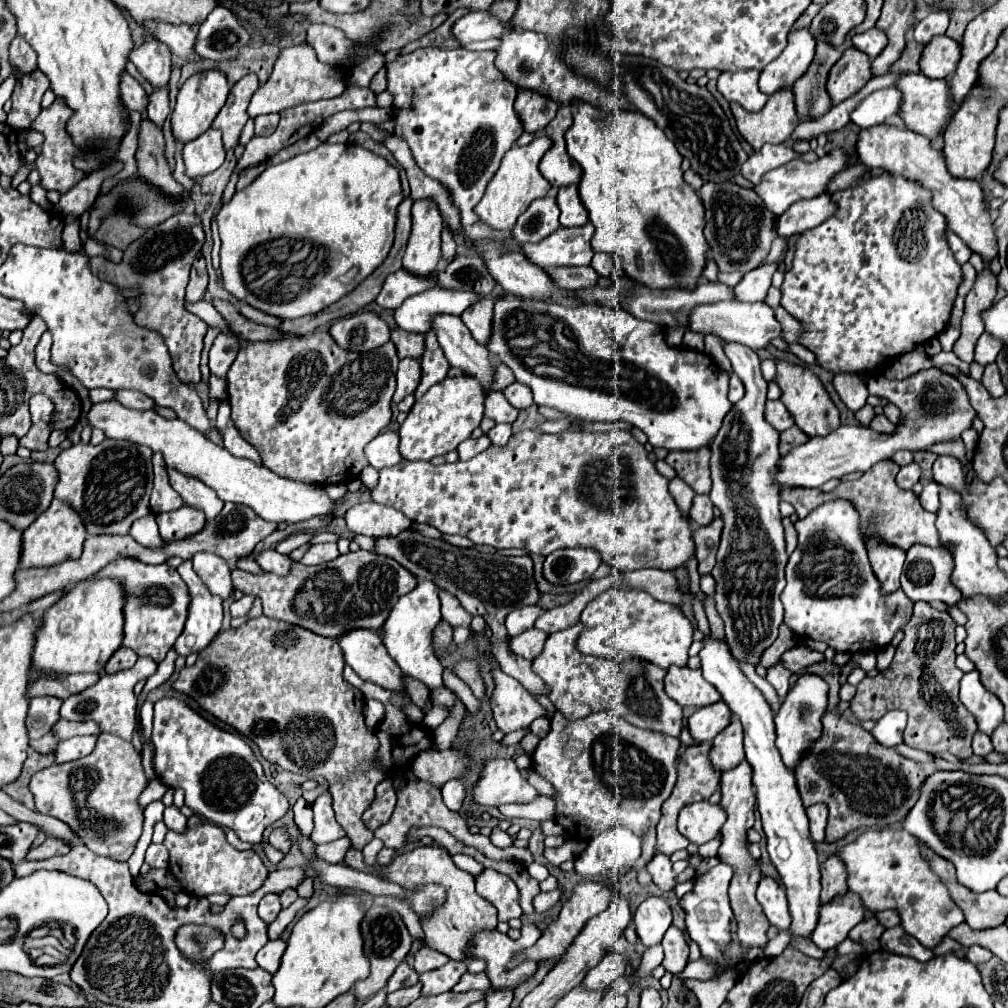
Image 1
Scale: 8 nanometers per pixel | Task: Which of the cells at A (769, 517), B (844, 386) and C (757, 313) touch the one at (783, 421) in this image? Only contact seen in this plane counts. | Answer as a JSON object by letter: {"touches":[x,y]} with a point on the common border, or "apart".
{"A":{"touches":[767,420]},"B":"apart","C":"apart"}

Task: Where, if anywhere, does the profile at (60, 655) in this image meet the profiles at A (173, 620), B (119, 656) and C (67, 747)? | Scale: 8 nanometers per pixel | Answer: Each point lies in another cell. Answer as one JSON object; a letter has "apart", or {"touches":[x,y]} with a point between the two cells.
{"A":{"touches":[124,603]},"B":{"touches":[110,657]},"C":"apart"}

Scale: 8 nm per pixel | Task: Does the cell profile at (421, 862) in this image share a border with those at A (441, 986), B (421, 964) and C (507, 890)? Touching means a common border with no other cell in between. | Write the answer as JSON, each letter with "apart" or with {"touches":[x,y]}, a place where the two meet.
{"A":{"touches":[457,960]},"B":{"touches":[437,951]},"C":{"touches":[486,900]}}

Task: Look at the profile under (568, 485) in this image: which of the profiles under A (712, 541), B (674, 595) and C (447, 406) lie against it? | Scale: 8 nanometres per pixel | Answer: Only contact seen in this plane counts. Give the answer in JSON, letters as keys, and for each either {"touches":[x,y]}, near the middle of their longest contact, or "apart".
{"A":{"touches":[694,542]},"B":{"touches":[647,568]},"C":{"touches":[416,460]}}

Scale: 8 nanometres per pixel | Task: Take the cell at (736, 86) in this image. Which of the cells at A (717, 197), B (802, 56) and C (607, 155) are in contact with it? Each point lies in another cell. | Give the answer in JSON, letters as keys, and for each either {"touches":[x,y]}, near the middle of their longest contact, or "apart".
{"A":"apart","B":{"touches":[758,85]},"C":"apart"}

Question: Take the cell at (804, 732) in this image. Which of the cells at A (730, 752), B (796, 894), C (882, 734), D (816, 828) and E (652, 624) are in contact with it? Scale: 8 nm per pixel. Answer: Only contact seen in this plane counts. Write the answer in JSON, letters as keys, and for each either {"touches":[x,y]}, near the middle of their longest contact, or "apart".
{"A":"apart","B":{"touches":[777,747]},"C":"apart","D":"apart","E":"apart"}

